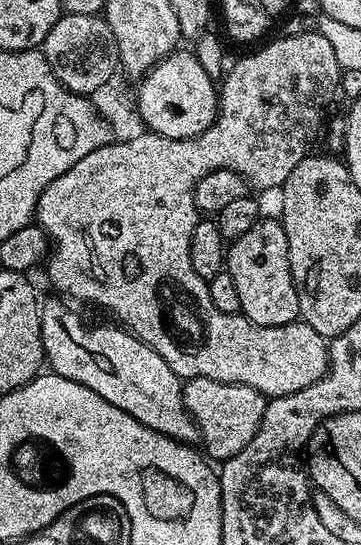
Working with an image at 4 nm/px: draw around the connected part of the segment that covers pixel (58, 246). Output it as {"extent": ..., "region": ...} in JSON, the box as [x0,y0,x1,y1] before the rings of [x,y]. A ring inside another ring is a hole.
{"extent":[35,31,342,399],"region":[[[310,31],[302,35],[276,36],[273,42],[267,42],[265,41],[263,45],[256,48],[261,48],[261,50],[256,50],[253,54],[238,59],[233,66],[231,63],[227,67],[222,85],[218,90],[216,119],[214,124],[210,124],[210,128],[206,128],[206,132],[193,138],[167,138],[161,134],[143,132],[144,134],[138,135],[137,138],[128,138],[125,142],[113,140],[102,148],[94,148],[94,152],[90,152],[90,156],[82,156],[82,160],[78,160],[78,164],[74,164],[66,172],[62,172],[62,176],[58,176],[58,180],[54,180],[44,189],[36,205],[35,217],[39,226],[48,233],[51,250],[46,259],[46,267],[48,266],[48,278],[52,281],[53,288],[61,290],[61,292],[56,292],[61,295],[69,294],[70,297],[77,298],[80,302],[89,302],[92,306],[101,306],[102,309],[109,310],[116,317],[113,319],[119,325],[134,336],[138,336],[150,348],[154,348],[154,352],[158,352],[158,356],[162,356],[162,360],[166,360],[166,364],[170,364],[170,368],[181,380],[209,378],[226,384],[242,384],[254,388],[258,393],[263,394],[265,399],[290,396],[290,392],[302,392],[302,388],[310,388],[310,384],[322,380],[322,376],[328,371],[328,342],[303,320],[281,326],[259,326],[241,313],[231,314],[214,308],[214,300],[210,300],[207,281],[202,276],[198,276],[198,272],[194,272],[194,264],[190,264],[190,236],[194,236],[194,228],[198,221],[194,188],[198,188],[198,180],[202,180],[202,176],[215,170],[242,168],[244,178],[255,189],[256,186],[260,190],[272,190],[275,186],[276,189],[283,187],[290,172],[294,172],[294,168],[298,168],[302,159],[308,157],[310,151],[315,147],[312,145],[315,144],[316,137],[319,134],[321,137],[322,131],[325,129],[324,113],[327,112],[332,97],[337,97],[342,73],[329,41],[317,31]]]}

